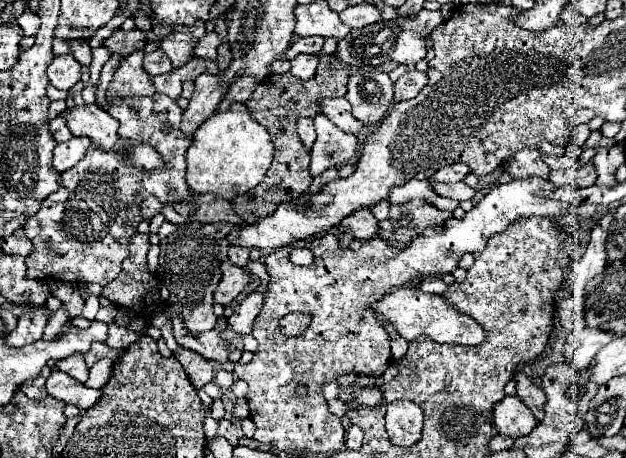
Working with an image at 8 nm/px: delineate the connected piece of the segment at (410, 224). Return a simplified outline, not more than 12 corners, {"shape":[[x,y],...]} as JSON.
{"shape":[[427,201],[391,205],[397,241],[409,243],[453,215]]}

